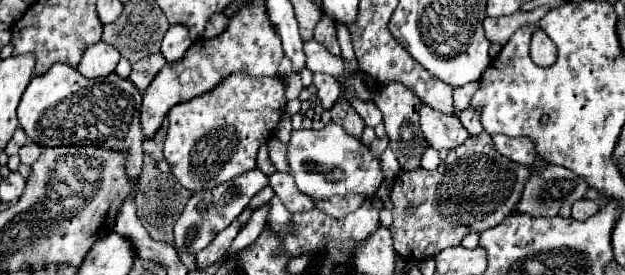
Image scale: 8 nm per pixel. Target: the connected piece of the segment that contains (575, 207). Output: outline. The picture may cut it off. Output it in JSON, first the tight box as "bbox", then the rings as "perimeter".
{"bbox":[572,200,600,220],"perimeter":[[[578,200],[572,204],[572,218],[574,220],[586,220],[592,214],[596,214],[600,210],[600,206],[592,200]]]}

